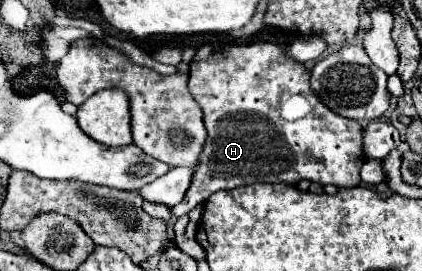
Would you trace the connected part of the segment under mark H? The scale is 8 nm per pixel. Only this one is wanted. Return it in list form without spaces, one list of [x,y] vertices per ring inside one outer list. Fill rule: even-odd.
[[[203,44],[191,60],[189,92],[203,110],[207,140],[201,158],[193,170],[191,186],[185,198],[171,208],[177,218],[193,210],[217,190],[231,190],[255,182],[299,184],[301,178],[307,178],[309,182],[319,182],[321,186],[335,184],[339,188],[353,188],[361,184],[359,170],[365,162],[361,124],[325,108],[309,86],[309,70],[305,70],[303,64],[287,58],[277,44]]]

